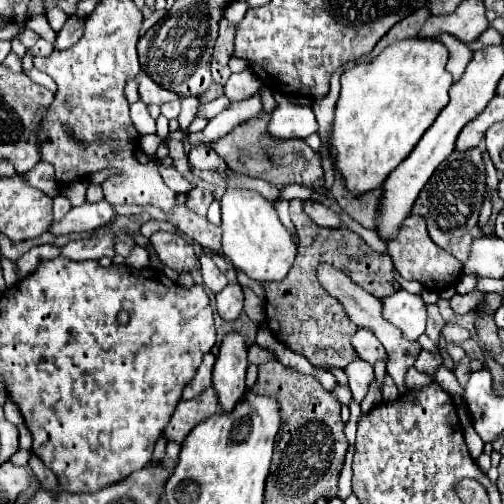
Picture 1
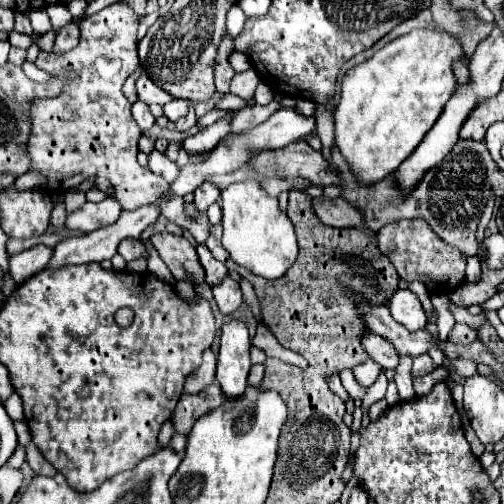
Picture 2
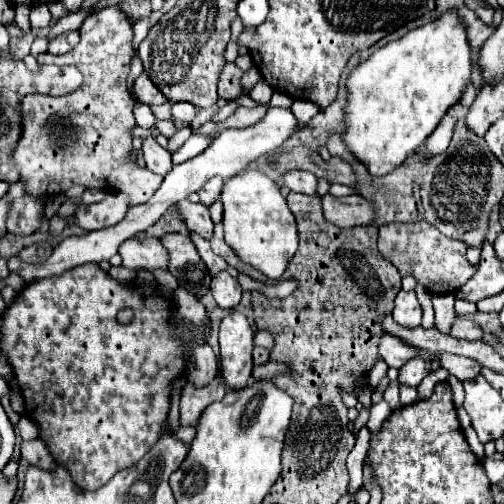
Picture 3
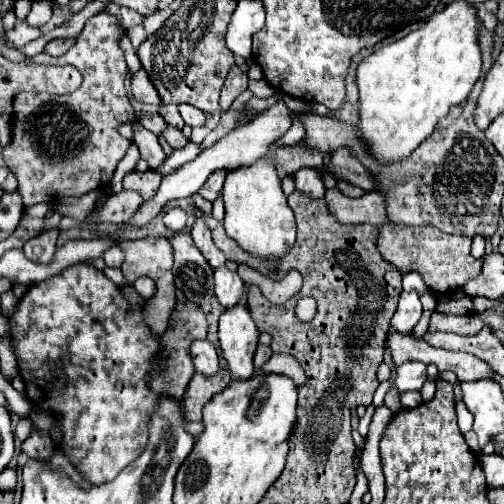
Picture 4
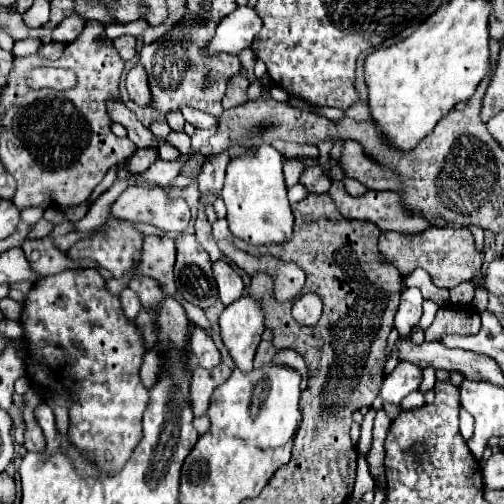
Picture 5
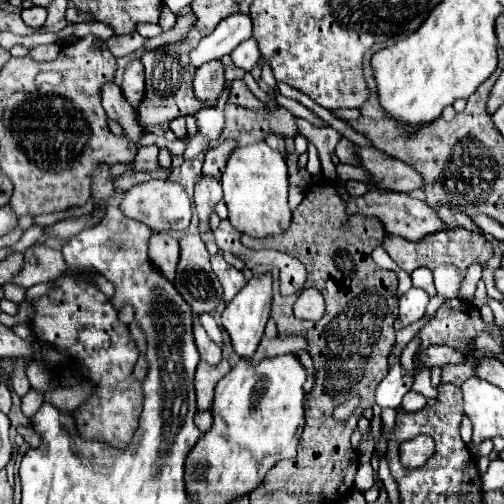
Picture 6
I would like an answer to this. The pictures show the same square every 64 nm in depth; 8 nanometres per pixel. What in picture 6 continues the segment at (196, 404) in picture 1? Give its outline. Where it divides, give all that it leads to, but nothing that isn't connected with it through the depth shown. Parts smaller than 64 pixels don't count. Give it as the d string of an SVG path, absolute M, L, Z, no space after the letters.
M222 360L220 364L198 364L196 368L196 378L194 378L194 388L196 388L196 404L198 410L210 410L212 408L212 398L214 398L214 386L230 372L230 364Z

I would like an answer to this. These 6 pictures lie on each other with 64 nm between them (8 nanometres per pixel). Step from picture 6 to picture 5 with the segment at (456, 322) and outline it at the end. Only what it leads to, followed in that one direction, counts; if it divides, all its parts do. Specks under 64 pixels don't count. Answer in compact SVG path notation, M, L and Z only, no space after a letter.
M444 306L438 310L434 322L426 328L426 340L438 340L442 334L476 334L480 330L478 312L454 310L452 306Z

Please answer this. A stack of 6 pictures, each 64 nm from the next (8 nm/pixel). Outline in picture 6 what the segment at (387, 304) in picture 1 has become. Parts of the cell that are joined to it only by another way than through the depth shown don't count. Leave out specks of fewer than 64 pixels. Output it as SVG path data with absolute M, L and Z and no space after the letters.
M410 288L406 294L400 296L400 322L402 326L410 326L412 322L424 316L428 304L428 294L422 288Z

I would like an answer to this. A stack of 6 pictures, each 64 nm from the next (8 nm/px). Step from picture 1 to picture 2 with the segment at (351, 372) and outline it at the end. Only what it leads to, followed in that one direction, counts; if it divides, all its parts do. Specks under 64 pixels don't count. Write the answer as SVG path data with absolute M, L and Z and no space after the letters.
M368 360L368 362L364 362L362 366L356 366L352 372L354 372L354 378L358 380L358 384L364 386L364 388L368 388L368 386L374 384L374 380L376 380L378 374L380 374L380 370L382 370L382 368L380 368L376 362Z

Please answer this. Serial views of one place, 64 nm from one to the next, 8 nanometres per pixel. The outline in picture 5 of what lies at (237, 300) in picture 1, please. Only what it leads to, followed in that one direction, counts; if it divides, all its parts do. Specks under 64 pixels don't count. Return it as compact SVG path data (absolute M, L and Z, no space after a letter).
M218 260L212 268L214 268L216 284L218 284L218 296L220 296L222 304L228 306L234 300L238 300L238 296L242 296L244 282L242 282L240 274L236 270L232 270L224 260Z

